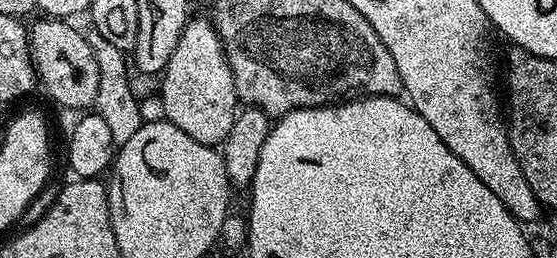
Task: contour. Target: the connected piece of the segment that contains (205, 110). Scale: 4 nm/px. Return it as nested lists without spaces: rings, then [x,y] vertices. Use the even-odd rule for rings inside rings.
[[[189,17],[178,48],[174,48],[174,56],[170,56],[159,79],[158,93],[165,102],[167,121],[182,128],[182,132],[198,140],[198,144],[219,147],[226,140],[238,113],[236,81],[228,67],[220,33],[207,17],[204,18]]]

